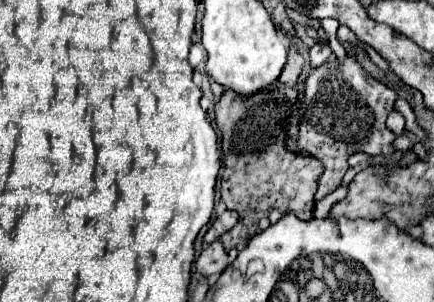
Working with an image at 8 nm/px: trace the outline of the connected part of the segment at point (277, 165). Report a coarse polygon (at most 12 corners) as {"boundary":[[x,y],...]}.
{"boundary":[[304,60],[252,98],[216,104],[220,196],[238,248],[272,208],[312,218],[324,164],[282,142]]}

